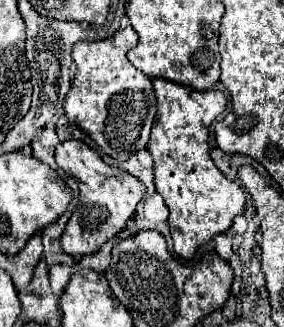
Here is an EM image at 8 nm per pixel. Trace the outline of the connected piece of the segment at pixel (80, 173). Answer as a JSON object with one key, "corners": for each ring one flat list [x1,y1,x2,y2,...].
{"corners":[[79,140,61,142,55,150,55,160,57,166,73,176,79,184,79,204,61,236,61,246,73,258,95,254,105,242,115,238,135,216,137,204,145,198,145,186,131,174,107,166,93,148]]}

